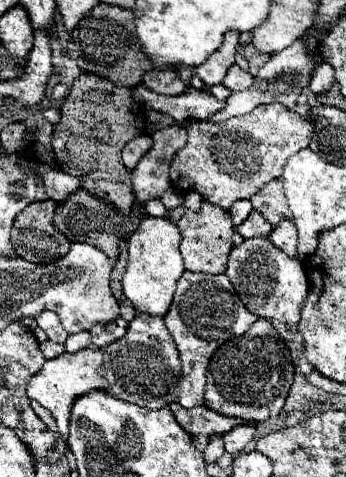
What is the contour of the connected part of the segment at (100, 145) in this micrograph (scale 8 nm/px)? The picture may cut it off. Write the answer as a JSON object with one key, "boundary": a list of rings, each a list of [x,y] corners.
{"boundary":[[[82,73],[62,103],[62,119],[54,125],[50,145],[54,155],[68,163],[62,171],[82,179],[84,189],[104,201],[114,203],[122,213],[130,211],[134,203],[130,171],[122,163],[122,149],[128,141],[144,131],[144,107],[134,103],[132,91],[116,87],[108,79]]]}

